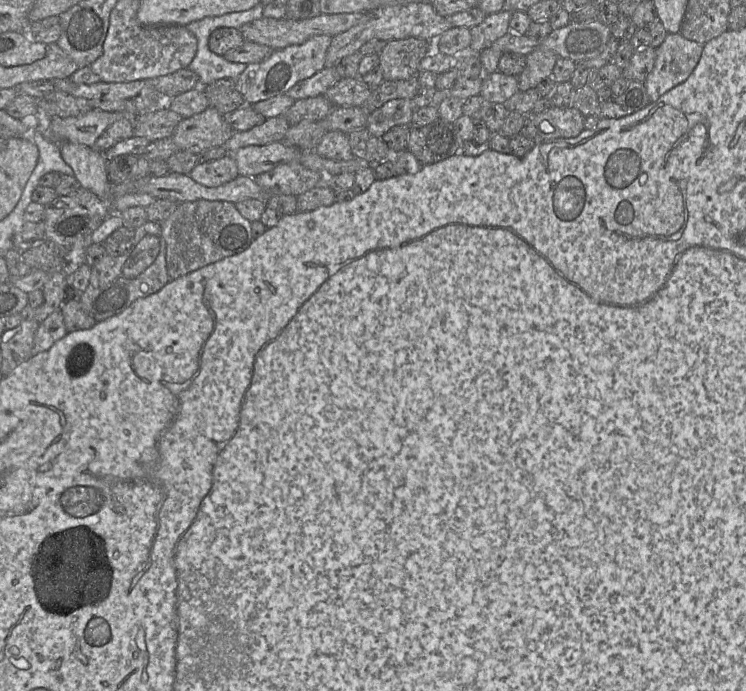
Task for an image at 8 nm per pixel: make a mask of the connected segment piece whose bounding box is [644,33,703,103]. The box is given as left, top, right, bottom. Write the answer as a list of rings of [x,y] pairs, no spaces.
[[[667,33],[663,43],[656,48],[654,67],[644,81],[649,103],[656,101],[668,91],[684,83],[698,65],[702,52],[702,44],[686,39],[680,33]]]

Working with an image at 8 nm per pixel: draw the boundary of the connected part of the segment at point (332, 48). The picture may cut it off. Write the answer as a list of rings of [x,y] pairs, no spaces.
[[[410,3],[381,7],[365,14],[365,17],[354,27],[333,37],[326,53],[325,68],[336,67],[345,57],[354,54],[369,41],[389,42],[404,38],[419,38],[435,42],[451,28],[448,17],[439,15],[432,3]]]

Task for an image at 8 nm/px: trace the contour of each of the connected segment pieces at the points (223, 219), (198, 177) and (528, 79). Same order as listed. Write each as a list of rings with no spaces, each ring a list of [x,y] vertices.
[[[196,200],[179,203],[161,225],[166,244],[167,273],[175,280],[244,251],[253,241],[251,222],[227,201]]]
[[[227,154],[212,161],[201,161],[191,170],[189,176],[206,187],[218,187],[230,182],[239,176],[237,164],[232,155]]]
[[[537,49],[526,56],[525,67],[519,74],[518,89],[527,91],[549,78],[558,56],[549,49]]]

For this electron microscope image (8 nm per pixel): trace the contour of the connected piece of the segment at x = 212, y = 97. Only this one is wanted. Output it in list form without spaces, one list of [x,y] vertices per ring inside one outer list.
[[[220,79],[201,88],[208,99],[209,107],[215,108],[223,115],[246,104],[233,79]]]

